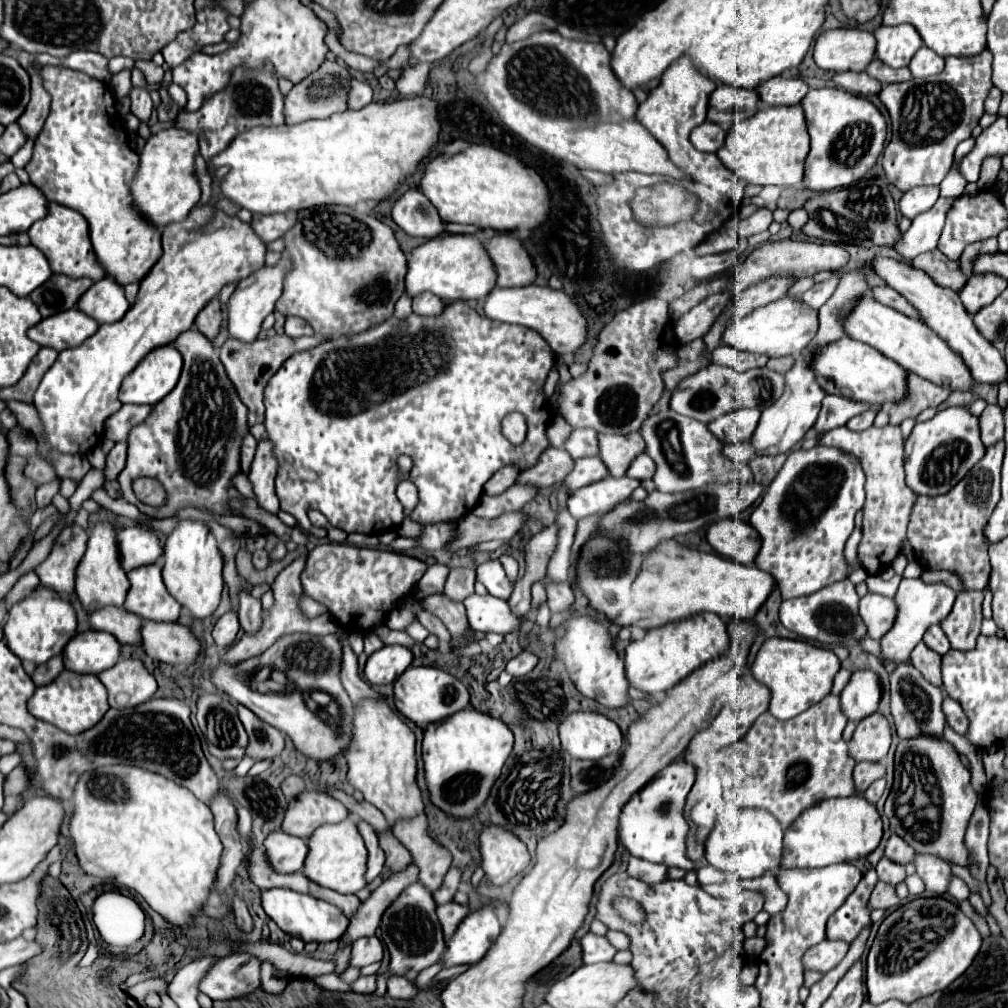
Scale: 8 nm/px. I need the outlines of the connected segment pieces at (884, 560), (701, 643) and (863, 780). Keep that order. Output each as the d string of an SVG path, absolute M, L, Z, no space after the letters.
M872 426L864 432L834 428L826 432L818 444L850 452L862 462L866 474L866 504L862 508L862 540L858 546L856 566L866 570L866 574L876 576L888 570L894 558L900 554L902 542L906 540L910 512L916 502L916 494L904 482L904 438L900 426Z
M694 614L680 622L650 628L642 640L634 640L626 648L626 678L630 686L644 690L646 694L666 692L704 662L724 654L728 640L728 626L716 614Z
M858 762L854 768L854 782L860 792L864 792L874 780L882 778L886 774L884 762Z

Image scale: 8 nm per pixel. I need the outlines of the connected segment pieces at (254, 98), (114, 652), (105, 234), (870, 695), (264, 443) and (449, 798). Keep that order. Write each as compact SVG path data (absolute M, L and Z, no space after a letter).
M264 66L262 70L238 68L232 74L232 80L226 90L218 92L198 112L182 110L178 114L178 128L186 128L198 134L200 154L210 162L216 154L228 148L228 144L240 134L256 126L282 126L284 124L284 102L278 90L278 80L272 76L272 68Z
M102 630L76 632L62 652L64 668L78 674L100 674L120 660L120 644Z
M44 66L40 76L52 96L52 106L38 134L34 156L26 164L30 182L38 186L50 202L74 208L88 220L92 246L106 274L120 286L140 282L162 256L162 232L142 218L130 196L130 182L136 178L140 158L128 146L114 96L108 86L78 70Z
M858 670L852 674L850 682L840 694L842 712L848 716L848 720L860 722L862 718L878 710L880 696L882 696L882 686L878 674L872 670Z
M264 438L264 440L258 442L256 458L252 462L248 478L250 478L252 486L254 486L258 506L262 506L264 510L268 510L270 514L276 514L280 510L278 496L274 492L276 470L278 470L278 460L274 458L272 442L268 438Z
M474 708L460 710L424 730L422 760L430 800L454 818L470 818L486 802L494 780L512 752L512 732L502 720L482 714Z

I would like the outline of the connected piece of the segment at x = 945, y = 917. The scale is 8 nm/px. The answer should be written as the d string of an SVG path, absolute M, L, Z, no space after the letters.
M916 898L906 902L906 906L894 910L884 918L878 928L878 934L870 946L866 960L866 990L868 1002L882 1004L886 1000L900 1000L904 1004L912 1004L922 996L930 996L938 990L950 986L958 976L962 976L972 964L982 944L982 936L972 924L972 920L952 902L944 898Z

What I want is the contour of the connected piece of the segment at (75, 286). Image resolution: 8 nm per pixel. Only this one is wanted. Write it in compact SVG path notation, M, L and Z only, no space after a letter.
M52 274L38 290L30 294L30 300L38 306L42 318L48 318L52 314L70 310L76 306L80 296L92 286L92 280L78 278L72 280L62 274Z

